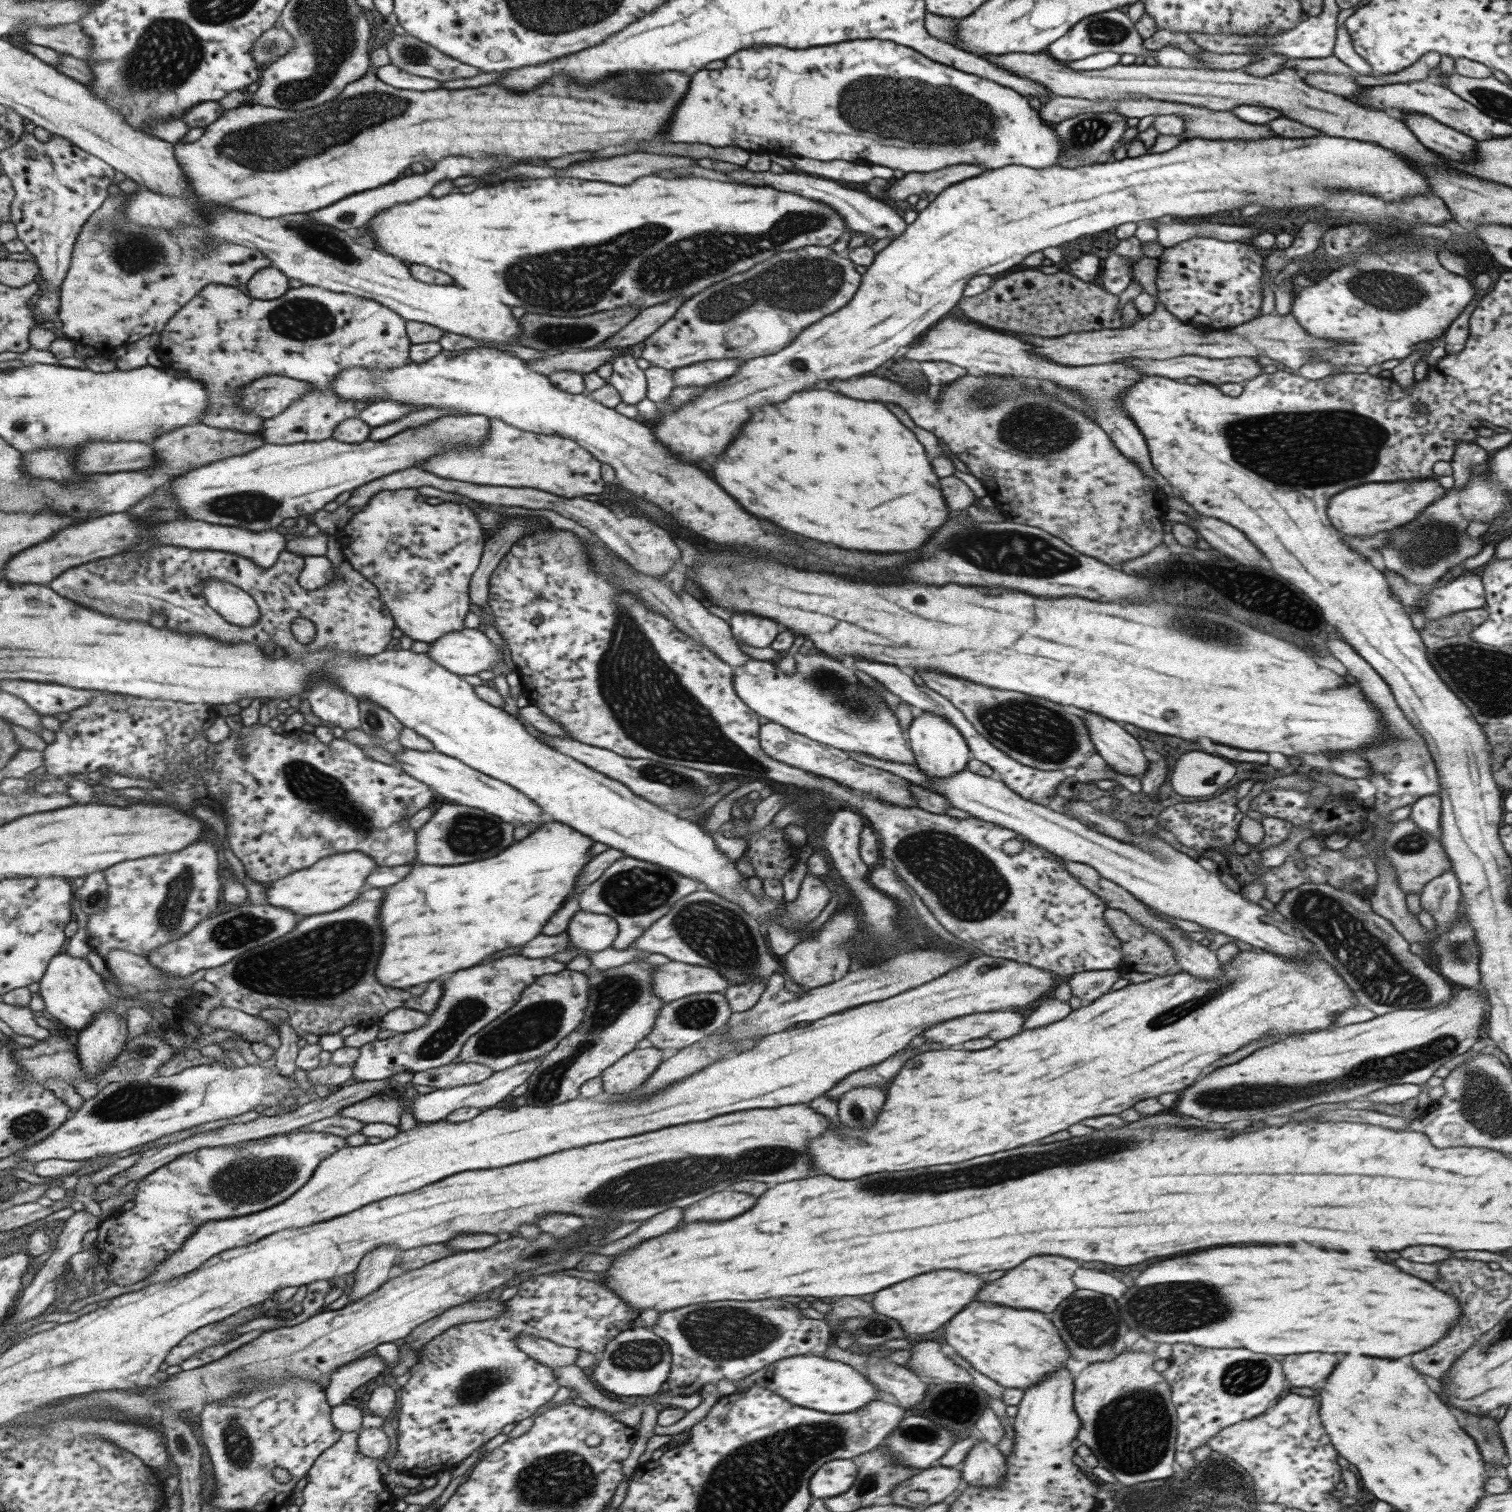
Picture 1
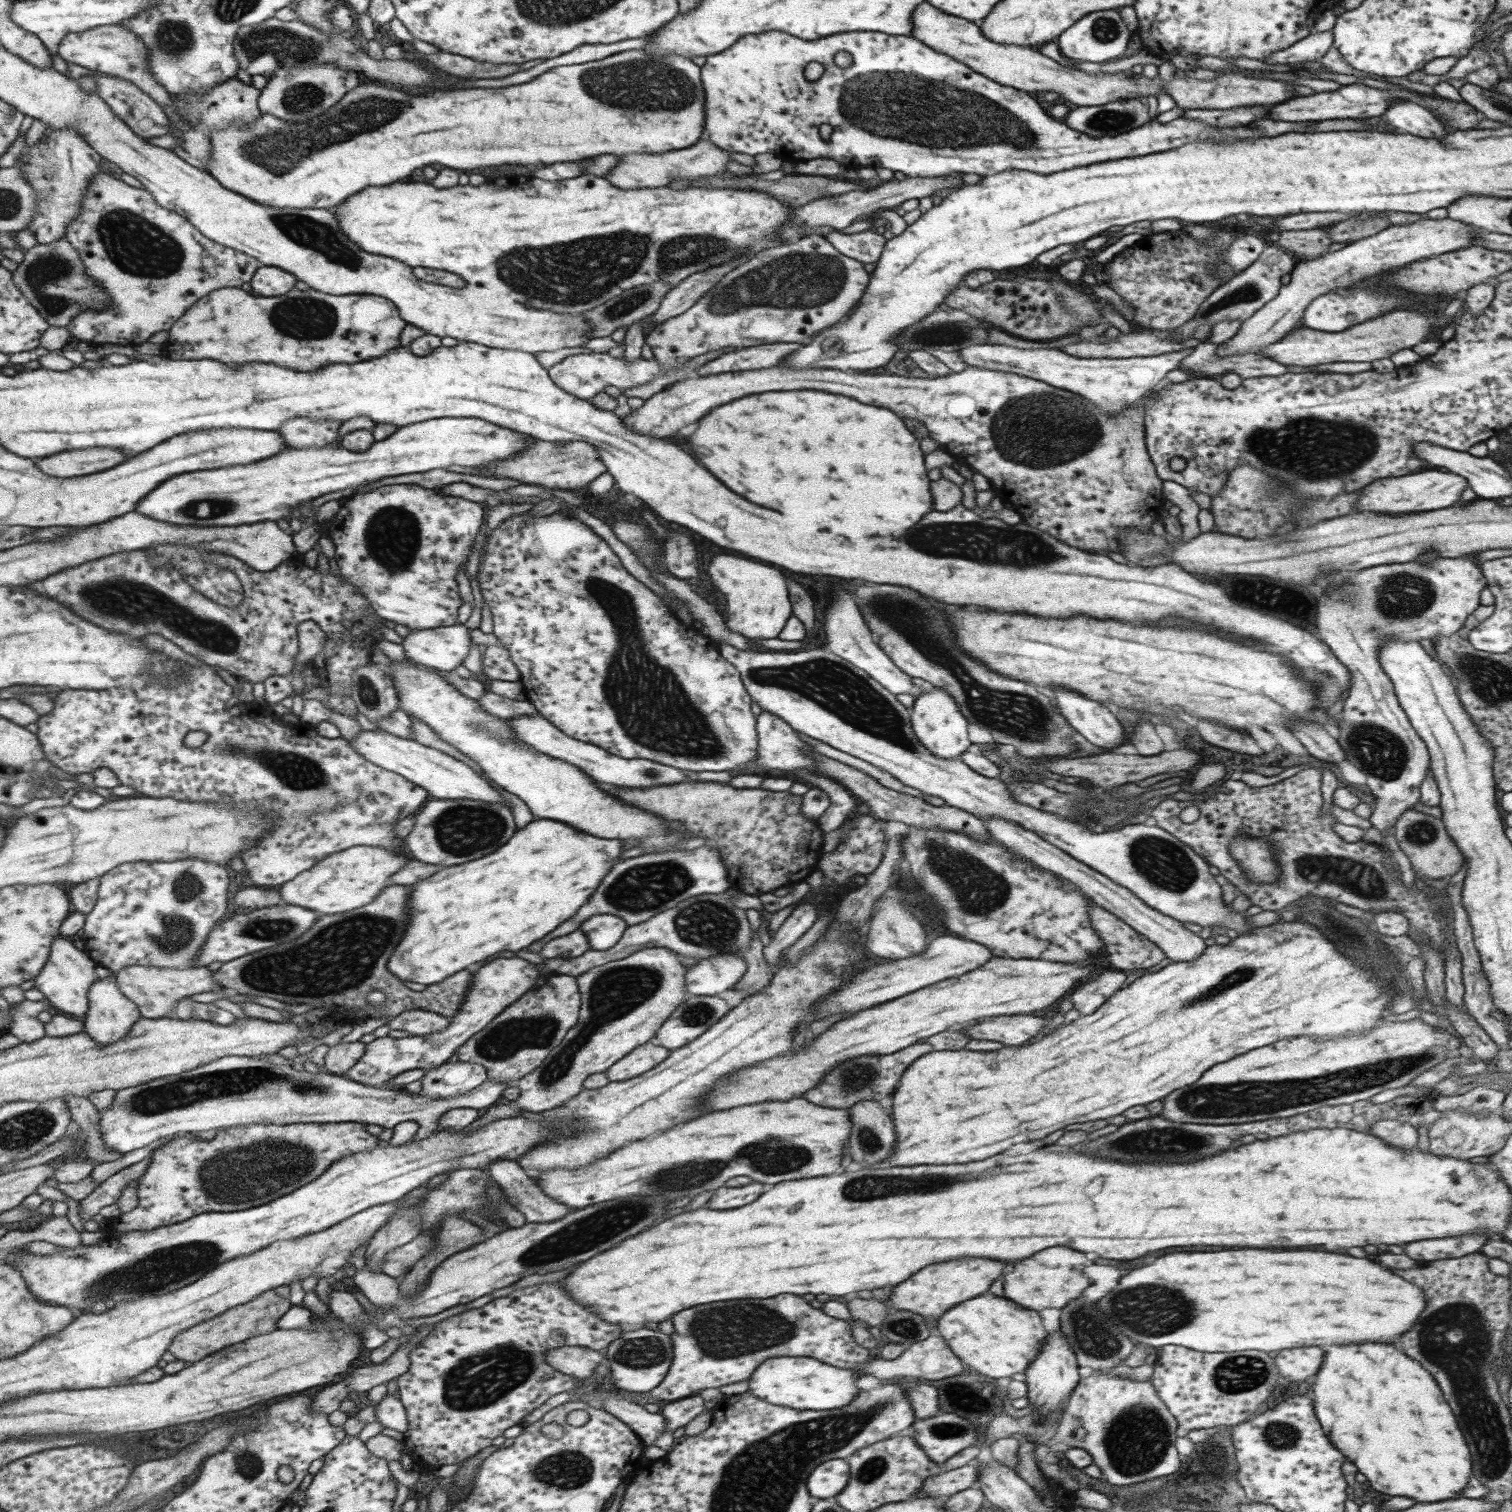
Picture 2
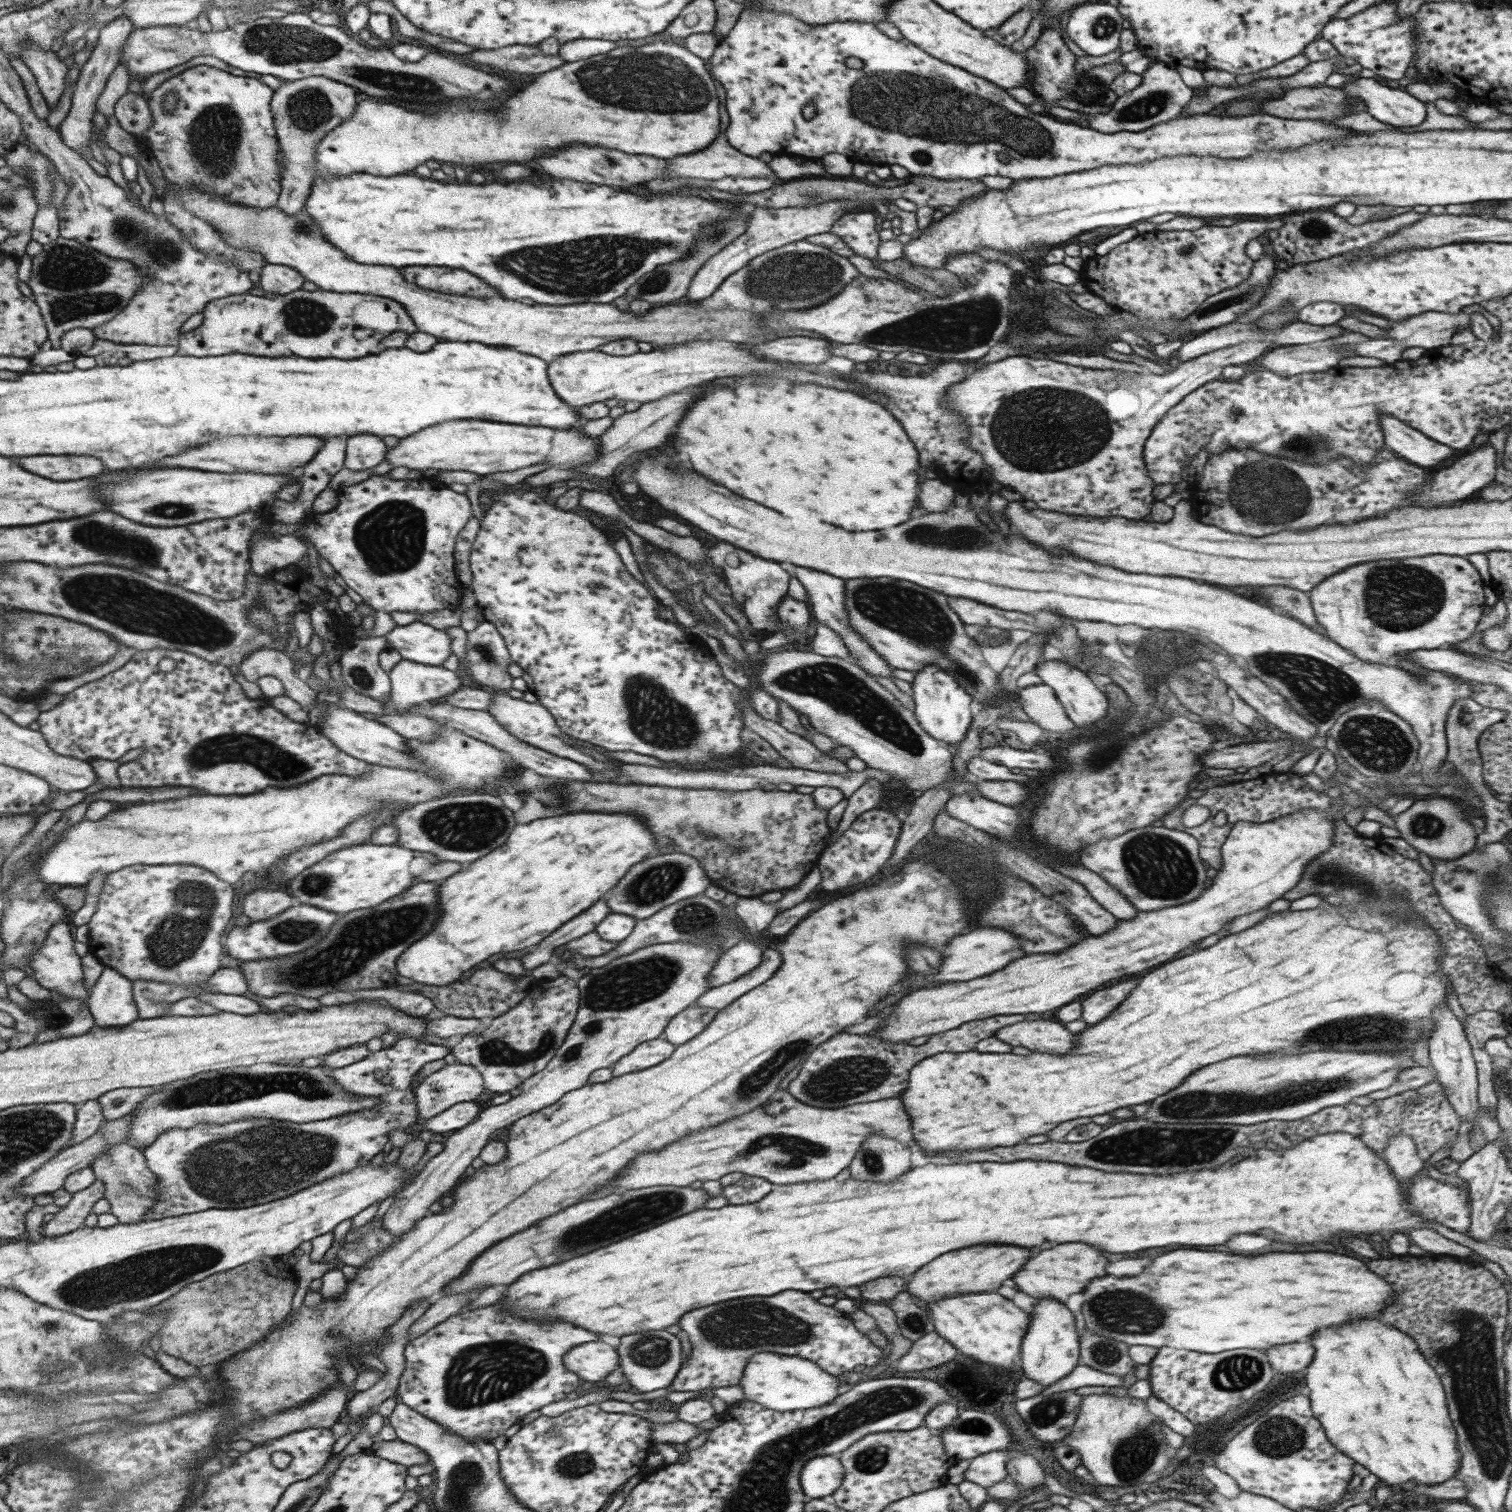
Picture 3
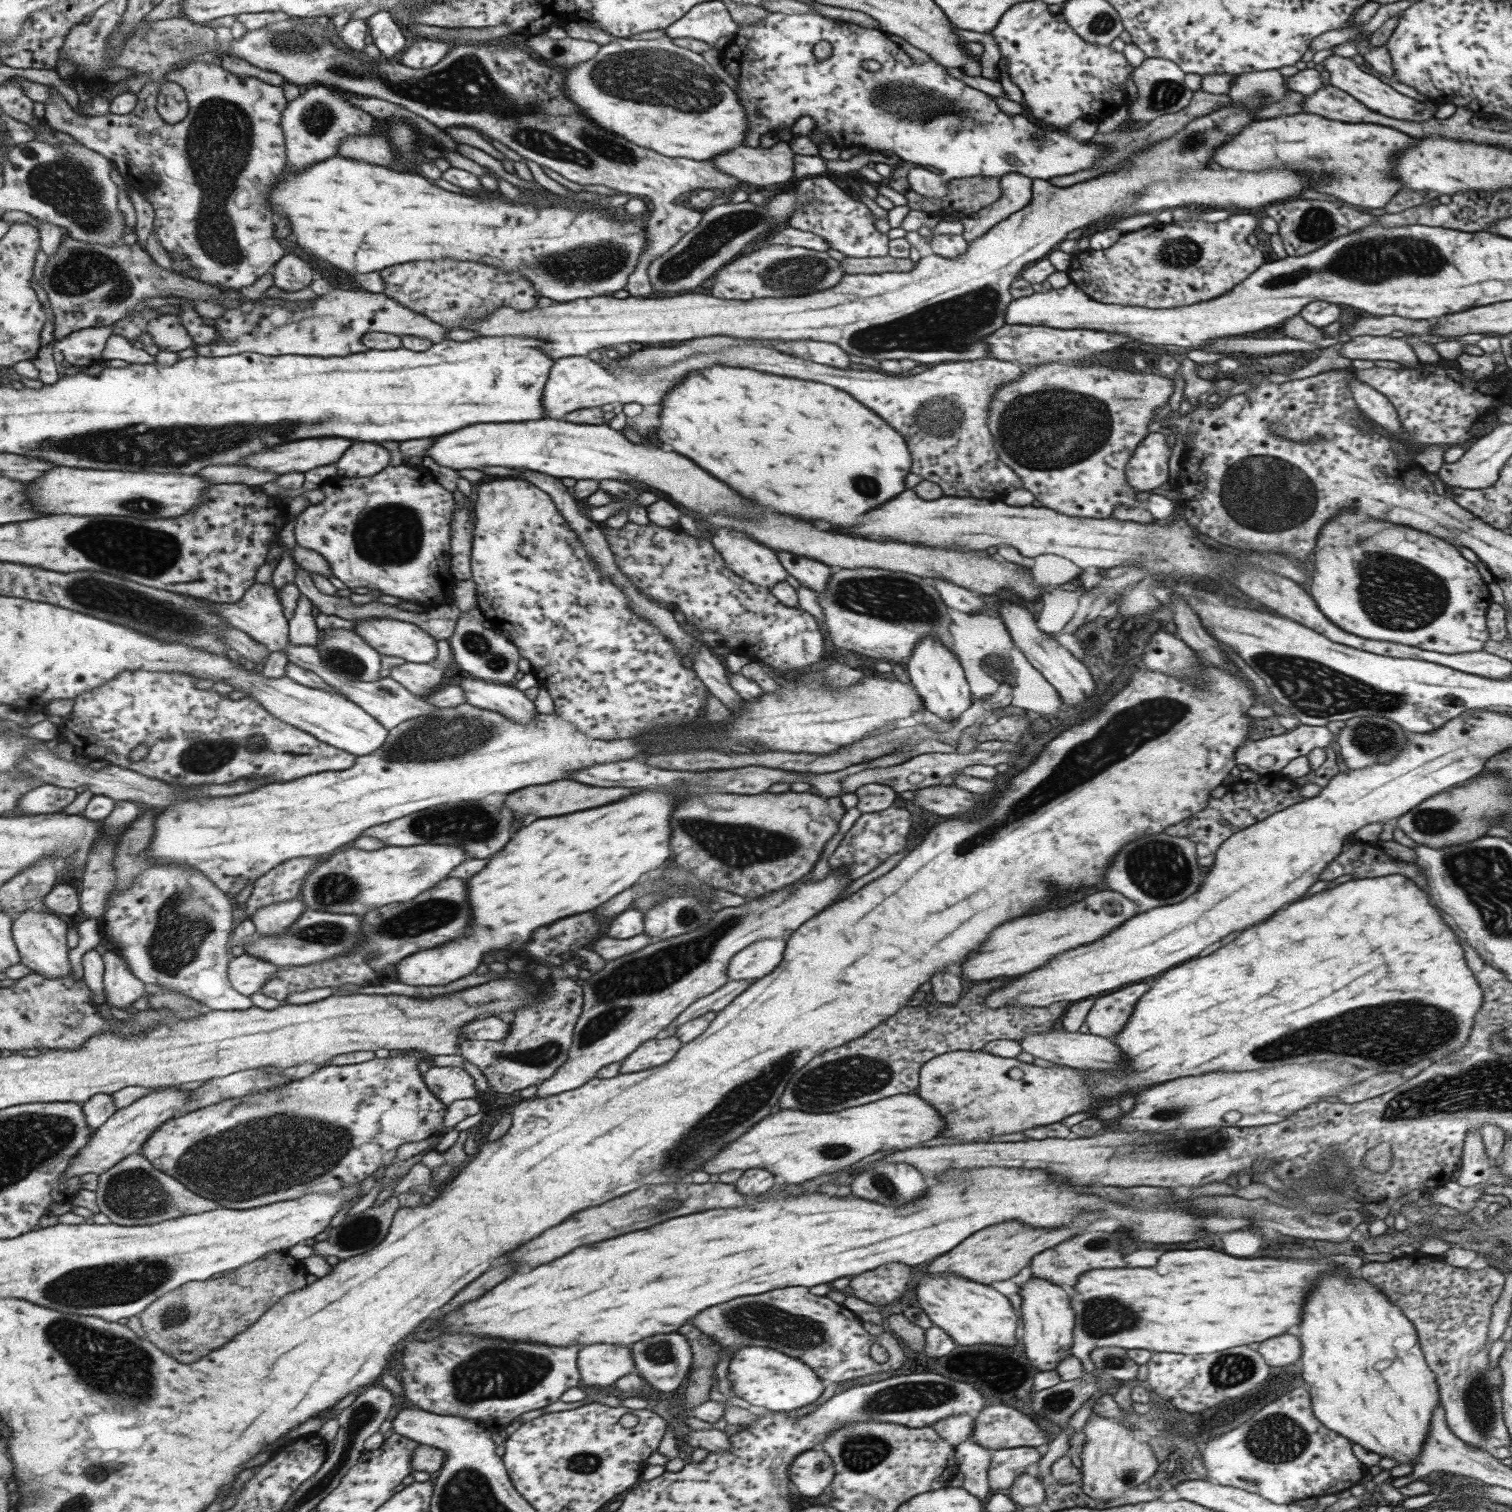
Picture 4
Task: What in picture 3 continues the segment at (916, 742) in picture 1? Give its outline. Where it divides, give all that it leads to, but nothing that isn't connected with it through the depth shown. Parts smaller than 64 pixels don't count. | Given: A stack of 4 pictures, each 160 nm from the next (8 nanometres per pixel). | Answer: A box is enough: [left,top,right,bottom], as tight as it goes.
[910,666,972,744]

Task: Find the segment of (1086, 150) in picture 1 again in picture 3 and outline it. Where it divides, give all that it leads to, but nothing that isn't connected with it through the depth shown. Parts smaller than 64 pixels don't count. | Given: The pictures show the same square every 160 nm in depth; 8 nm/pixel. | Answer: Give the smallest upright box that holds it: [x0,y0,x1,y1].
[1081,62,1194,134]

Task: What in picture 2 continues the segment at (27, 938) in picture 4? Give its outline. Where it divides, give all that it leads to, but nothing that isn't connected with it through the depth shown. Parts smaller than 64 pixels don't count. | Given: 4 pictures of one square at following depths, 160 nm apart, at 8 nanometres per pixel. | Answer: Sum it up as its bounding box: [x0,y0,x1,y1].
[34,935,98,1018]

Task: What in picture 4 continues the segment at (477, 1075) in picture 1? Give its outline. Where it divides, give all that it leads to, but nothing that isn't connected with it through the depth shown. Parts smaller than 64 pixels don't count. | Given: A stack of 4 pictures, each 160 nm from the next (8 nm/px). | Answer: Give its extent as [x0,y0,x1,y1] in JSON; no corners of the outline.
[424,1065,479,1103]

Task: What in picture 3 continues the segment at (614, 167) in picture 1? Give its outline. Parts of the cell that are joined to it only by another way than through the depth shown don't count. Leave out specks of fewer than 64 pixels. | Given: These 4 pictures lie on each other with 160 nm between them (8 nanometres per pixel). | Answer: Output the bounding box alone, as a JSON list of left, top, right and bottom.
[660,73,778,181]

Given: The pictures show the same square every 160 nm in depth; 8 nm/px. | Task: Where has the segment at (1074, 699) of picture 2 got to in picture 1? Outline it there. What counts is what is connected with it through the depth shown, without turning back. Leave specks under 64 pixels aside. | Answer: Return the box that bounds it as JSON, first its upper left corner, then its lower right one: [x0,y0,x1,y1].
[1081,712,1147,776]

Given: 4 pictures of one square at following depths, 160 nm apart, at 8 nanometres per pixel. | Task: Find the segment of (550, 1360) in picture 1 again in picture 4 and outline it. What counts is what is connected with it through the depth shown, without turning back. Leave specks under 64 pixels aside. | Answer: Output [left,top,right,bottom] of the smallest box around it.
[577,1344,633,1386]

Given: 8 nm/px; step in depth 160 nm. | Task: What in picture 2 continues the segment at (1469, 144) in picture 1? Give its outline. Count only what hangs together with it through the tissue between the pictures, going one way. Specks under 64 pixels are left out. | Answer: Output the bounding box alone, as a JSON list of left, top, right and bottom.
[1383,101,1448,139]

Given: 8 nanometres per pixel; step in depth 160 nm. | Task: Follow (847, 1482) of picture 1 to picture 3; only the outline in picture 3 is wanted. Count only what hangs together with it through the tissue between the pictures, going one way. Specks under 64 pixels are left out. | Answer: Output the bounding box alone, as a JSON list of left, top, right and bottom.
[799,1456,843,1498]

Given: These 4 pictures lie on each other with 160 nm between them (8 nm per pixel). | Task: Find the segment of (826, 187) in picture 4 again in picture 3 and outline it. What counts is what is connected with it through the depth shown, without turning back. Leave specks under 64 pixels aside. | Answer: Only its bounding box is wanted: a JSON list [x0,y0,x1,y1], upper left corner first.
[828,211,879,261]

